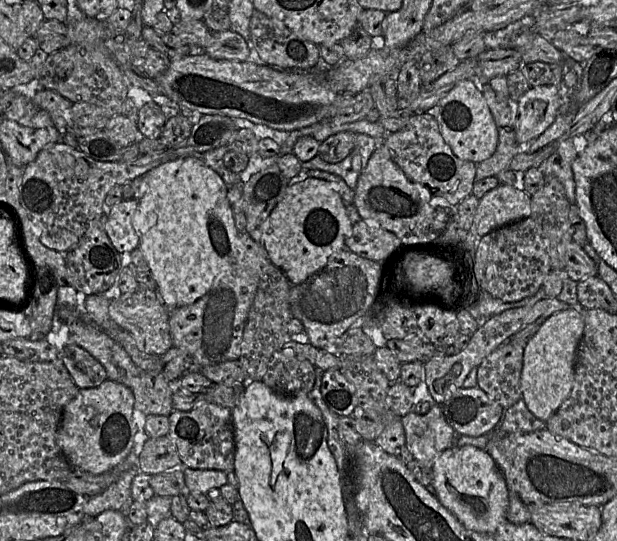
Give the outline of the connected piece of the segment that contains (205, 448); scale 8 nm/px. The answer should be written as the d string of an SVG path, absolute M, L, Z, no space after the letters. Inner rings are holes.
M215 403L202 404L188 412L173 411L168 419L168 436L177 449L183 467L233 471L235 442L231 409Z

